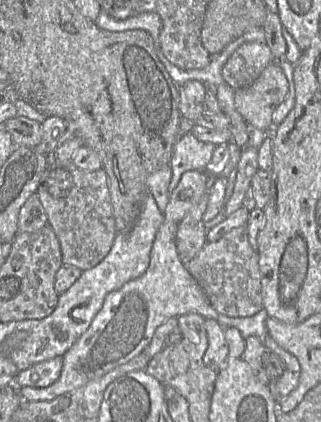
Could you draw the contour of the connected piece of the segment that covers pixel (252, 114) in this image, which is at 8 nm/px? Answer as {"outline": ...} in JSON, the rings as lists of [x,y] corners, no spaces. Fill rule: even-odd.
{"outline":[[[273,60],[251,85],[235,90],[234,104],[252,129],[271,131],[273,113],[287,93],[287,78],[279,62]]]}

